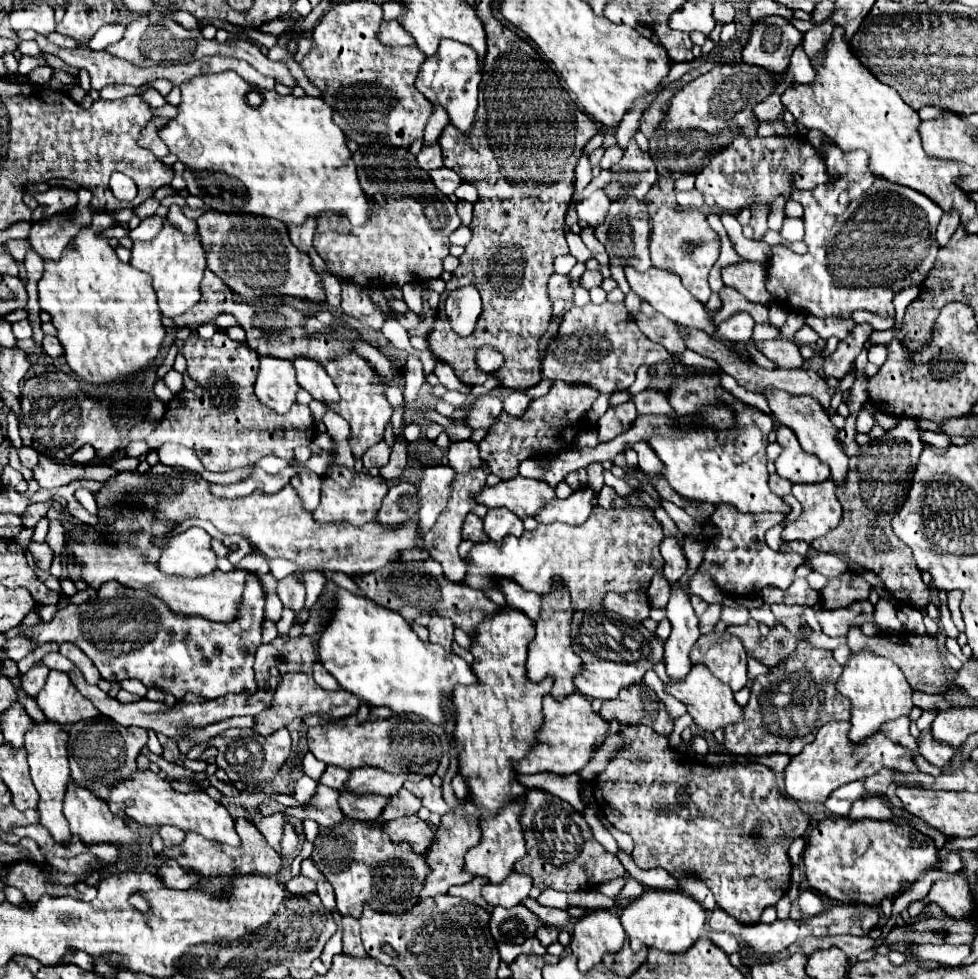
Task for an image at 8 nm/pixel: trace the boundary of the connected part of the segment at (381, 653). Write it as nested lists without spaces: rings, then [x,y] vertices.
[[[340,589],[336,593],[336,603],[336,615],[318,641],[318,655],[326,671],[336,677],[342,689],[354,693],[360,701],[374,707],[386,705],[396,715],[422,715],[430,723],[446,729],[454,719],[454,685],[478,683],[470,665],[462,657],[444,651],[440,645],[420,641],[396,611],[362,595]]]

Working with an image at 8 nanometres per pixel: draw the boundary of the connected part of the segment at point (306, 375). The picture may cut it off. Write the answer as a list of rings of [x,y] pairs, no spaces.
[[[296,357],[294,359],[294,369],[296,377],[302,389],[306,389],[316,401],[322,403],[338,403],[340,395],[338,389],[334,387],[334,381],[326,373],[326,369],[306,357]]]

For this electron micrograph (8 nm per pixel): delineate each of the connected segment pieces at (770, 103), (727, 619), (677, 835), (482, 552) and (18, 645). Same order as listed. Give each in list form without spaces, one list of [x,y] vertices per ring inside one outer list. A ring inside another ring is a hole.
[[[774,93],[774,95],[770,95],[764,103],[758,103],[756,107],[754,107],[754,113],[756,113],[756,117],[760,119],[760,121],[768,121],[768,119],[778,119],[782,113],[784,113],[784,107],[782,107],[782,103],[778,101],[778,93]]]
[[[722,605],[720,621],[724,621],[726,625],[744,625],[750,621],[750,613],[748,609],[732,609],[732,607]]]
[[[638,725],[638,727],[620,727],[620,733],[624,735],[624,747],[622,751],[608,763],[608,767],[594,779],[592,789],[594,789],[594,799],[600,805],[604,817],[618,829],[624,831],[632,837],[634,841],[634,851],[632,851],[632,859],[640,869],[652,869],[652,867],[662,867],[666,869],[672,877],[676,879],[694,879],[694,881],[702,881],[708,885],[708,889],[714,893],[716,903],[728,913],[732,915],[736,921],[740,921],[742,925],[750,925],[750,923],[758,923],[760,915],[766,907],[776,905],[782,897],[784,897],[784,887],[790,887],[790,871],[792,871],[792,863],[788,859],[788,847],[792,845],[792,841],[800,835],[806,835],[806,827],[808,827],[808,817],[800,811],[796,801],[788,801],[776,787],[776,779],[774,773],[760,765],[760,763],[750,763],[750,765],[736,765],[736,767],[710,767],[710,765],[702,765],[700,761],[692,759],[692,755],[688,753],[680,753],[676,749],[670,749],[668,741],[658,735],[656,731],[652,731],[646,725]]]
[[[630,495],[626,497],[630,501],[628,509],[604,509],[600,505],[594,507],[590,519],[584,525],[570,527],[564,523],[550,523],[550,525],[538,525],[534,531],[524,531],[522,537],[506,537],[502,545],[494,541],[484,541],[476,543],[472,553],[464,559],[466,563],[466,579],[462,585],[480,589],[480,591],[498,591],[500,589],[500,579],[514,579],[514,583],[522,585],[526,591],[536,591],[536,593],[550,593],[556,587],[556,581],[562,583],[562,587],[570,593],[572,597],[572,609],[574,611],[584,611],[600,605],[602,597],[608,591],[616,593],[628,593],[636,591],[642,587],[648,587],[656,571],[662,567],[662,555],[658,551],[658,545],[662,541],[662,527],[656,521],[652,509],[644,507],[642,499]]]
[[[18,635],[18,637],[10,639],[10,641],[4,645],[8,657],[14,659],[14,661],[24,659],[24,657],[26,657],[30,651],[34,651],[36,647],[38,647],[36,641],[34,641],[32,637],[26,637],[26,635]]]

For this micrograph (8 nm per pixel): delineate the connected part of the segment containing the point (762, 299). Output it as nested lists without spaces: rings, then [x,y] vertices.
[[[744,261],[722,269],[722,281],[726,287],[740,291],[748,301],[770,307],[770,293],[764,287],[766,271],[756,261]]]

